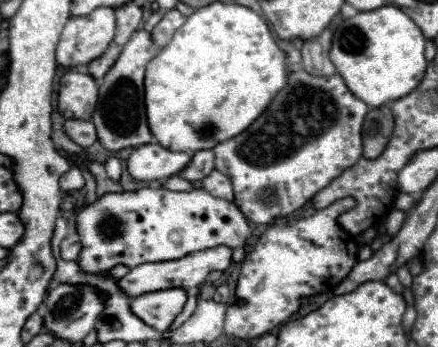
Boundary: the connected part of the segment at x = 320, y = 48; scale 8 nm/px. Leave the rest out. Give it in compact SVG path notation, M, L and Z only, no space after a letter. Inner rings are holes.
M324 30L320 36L306 40L302 46L302 64L310 74L332 76L336 72L328 58L328 48L332 42L332 30Z

